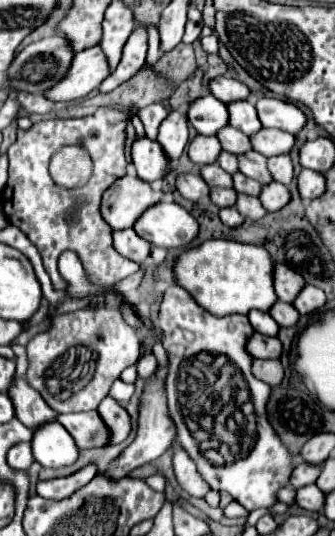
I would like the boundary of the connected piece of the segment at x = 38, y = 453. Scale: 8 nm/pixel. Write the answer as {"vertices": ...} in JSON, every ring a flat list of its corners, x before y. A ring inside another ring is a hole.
{"vertices":[[58,422,40,426,34,432,32,452,36,462,40,462,44,468,70,466,80,456,78,448,74,446,74,438,70,438,70,434]]}

